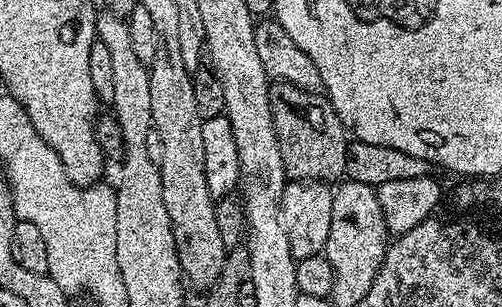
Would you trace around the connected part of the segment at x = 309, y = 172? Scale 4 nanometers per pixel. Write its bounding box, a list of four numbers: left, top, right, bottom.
[269,81,350,184]

